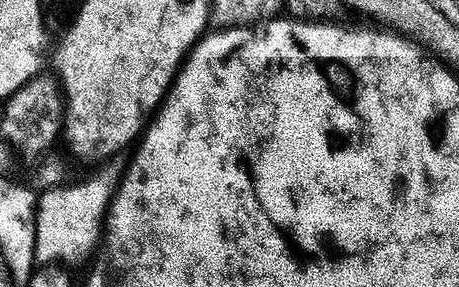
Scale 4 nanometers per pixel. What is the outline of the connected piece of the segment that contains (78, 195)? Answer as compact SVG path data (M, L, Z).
M108 182L56 186L41 193L38 201L35 259L41 265L82 264L93 257L101 243L115 187Z

